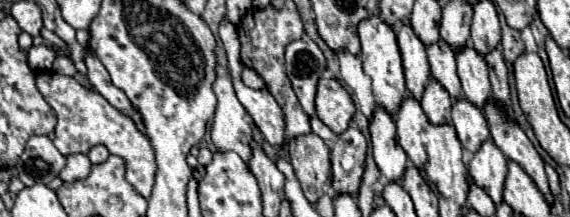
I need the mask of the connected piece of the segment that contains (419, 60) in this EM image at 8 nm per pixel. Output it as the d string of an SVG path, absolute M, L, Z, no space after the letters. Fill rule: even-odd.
M405 20L395 28L401 58L403 58L403 70L405 70L405 80L407 80L407 90L421 100L423 90L429 82L429 62L425 54L425 44L417 40L417 34L413 32L411 24Z

